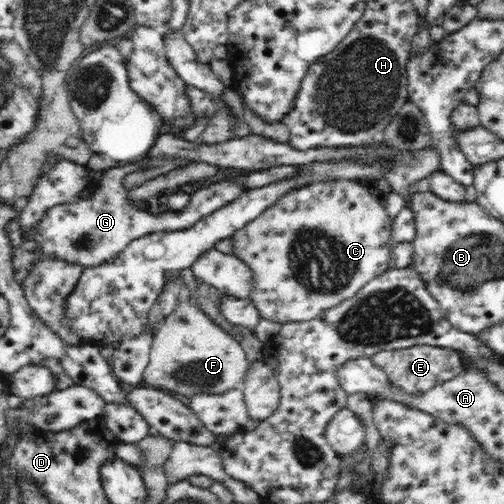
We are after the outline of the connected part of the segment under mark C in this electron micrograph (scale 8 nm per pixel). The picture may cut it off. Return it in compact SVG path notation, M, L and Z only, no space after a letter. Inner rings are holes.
M348 179L309 183L308 185L288 190L284 196L278 198L259 217L248 222L246 226L237 230L230 238L233 246L232 255L245 262L252 271L253 290L248 294L248 300L256 307L261 319L274 321L281 325L290 321L304 322L308 319L316 318L326 309L338 306L342 301L352 298L361 289L364 289L364 286L367 286L368 282L371 282L373 278L392 268L390 262L393 262L393 260L390 260L390 217L385 206L382 206L382 200L374 198L374 194L366 186L358 186L356 181Z

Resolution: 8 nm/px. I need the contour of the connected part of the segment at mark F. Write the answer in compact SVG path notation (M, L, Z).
M186 286L179 294L177 307L163 320L156 330L149 352L149 363L143 372L143 386L155 387L172 394L185 402L197 394L219 395L223 392L239 388L236 386L245 377L248 364L246 364L246 351L232 335L216 325L197 304L188 302L189 290Z

